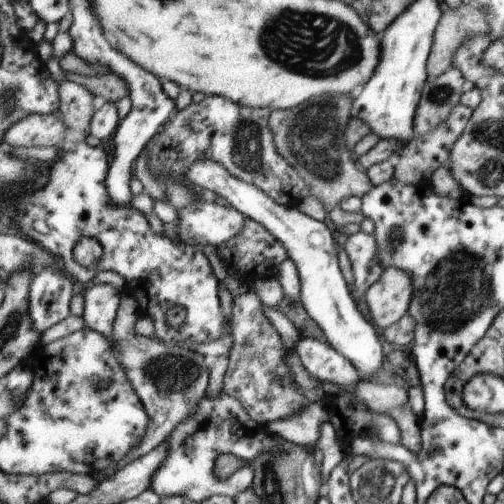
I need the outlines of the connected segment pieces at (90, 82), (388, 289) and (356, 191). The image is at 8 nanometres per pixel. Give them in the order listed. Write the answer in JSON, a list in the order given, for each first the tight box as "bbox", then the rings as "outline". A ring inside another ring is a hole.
[{"bbox":[71,73,130,103],"outline":[[[114,73],[104,76],[71,76],[79,85],[84,85],[99,103],[112,101],[117,103],[121,98],[130,96],[130,87],[123,77]]]},{"bbox":[365,267,412,327],"outline":[[[388,267],[365,292],[365,304],[375,326],[389,327],[407,314],[412,299],[412,281],[401,270]]]},{"bbox":[270,95,373,212],"outline":[[[327,95],[317,98],[307,108],[275,110],[270,117],[278,152],[295,168],[310,187],[311,193],[323,204],[325,212],[337,208],[347,196],[361,197],[373,185],[363,170],[353,164],[353,150],[347,149],[345,132],[351,120],[350,111],[354,97]]]}]

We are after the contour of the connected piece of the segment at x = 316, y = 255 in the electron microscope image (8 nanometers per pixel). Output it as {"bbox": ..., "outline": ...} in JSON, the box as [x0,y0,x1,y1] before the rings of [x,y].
{"bbox":[186,159,383,381],"outline":[[[200,159],[186,173],[186,178],[201,190],[212,191],[231,207],[244,213],[247,218],[259,222],[267,228],[288,250],[288,256],[297,264],[302,283],[302,298],[300,300],[308,316],[320,327],[324,338],[344,358],[347,358],[358,381],[373,381],[382,368],[383,354],[379,336],[373,326],[363,318],[357,305],[353,302],[349,282],[339,268],[337,246],[326,221],[313,220],[296,207],[287,207],[276,202],[263,189],[255,184],[244,182],[234,176],[219,161]]]}

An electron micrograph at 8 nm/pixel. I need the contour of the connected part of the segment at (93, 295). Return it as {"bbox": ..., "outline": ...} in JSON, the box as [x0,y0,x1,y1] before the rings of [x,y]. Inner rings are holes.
{"bbox":[83,283,121,340],"outline":[[[98,283],[87,292],[83,318],[88,328],[103,334],[112,340],[114,323],[121,305],[121,296],[115,286],[108,283]]]}

